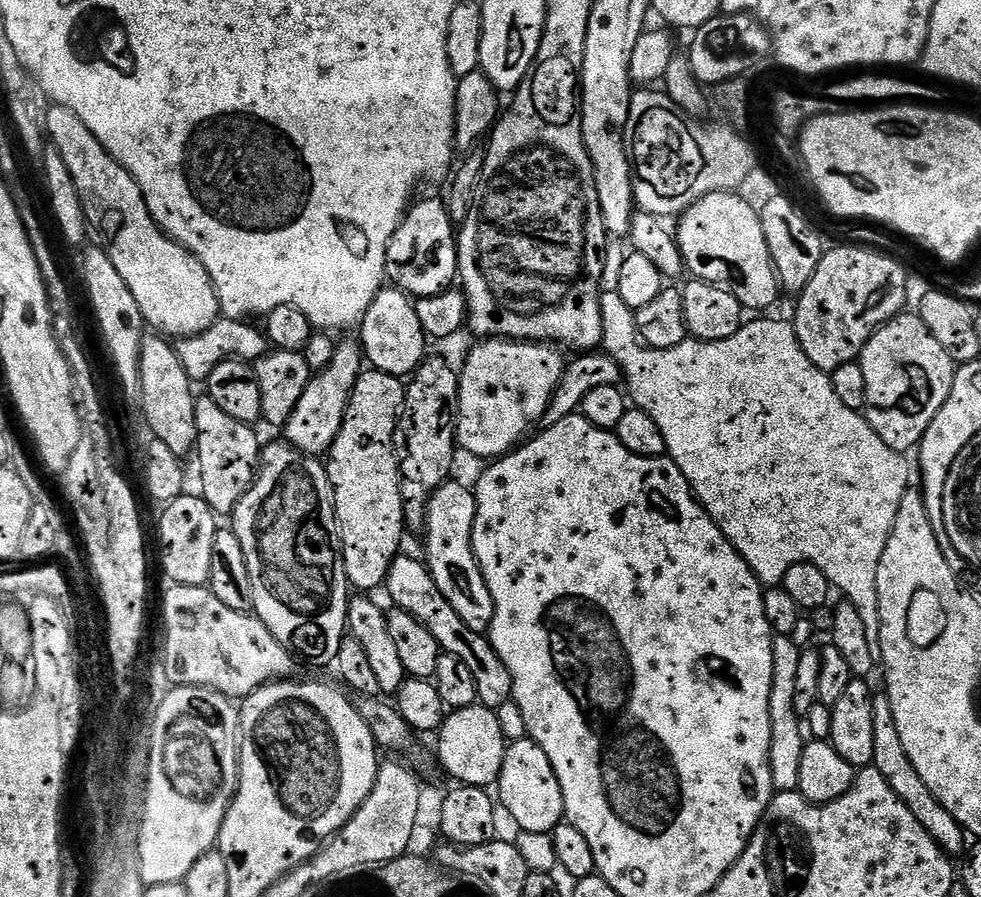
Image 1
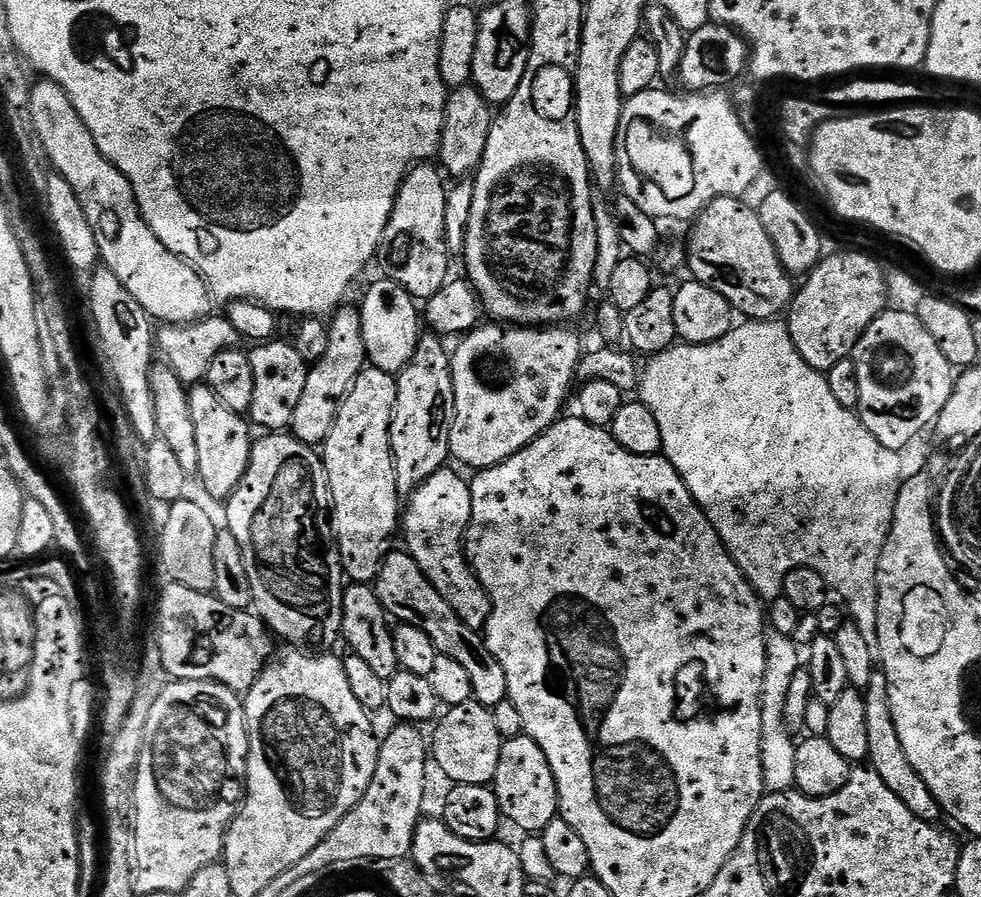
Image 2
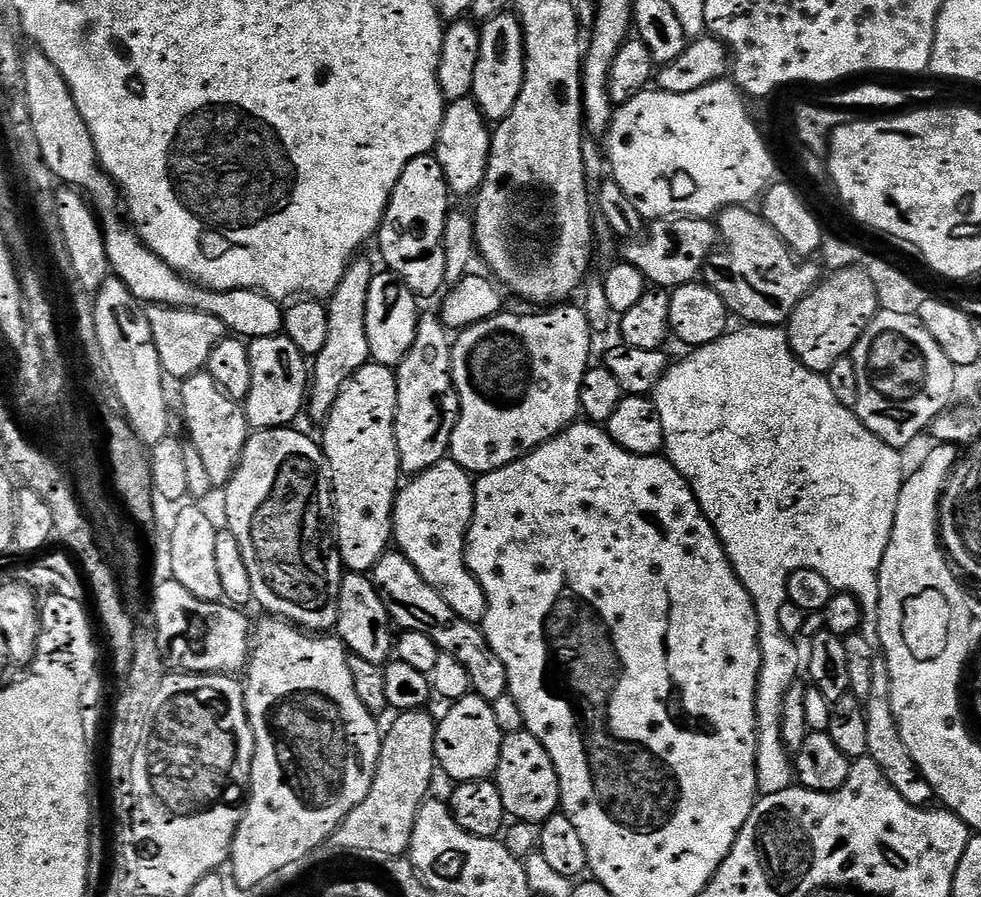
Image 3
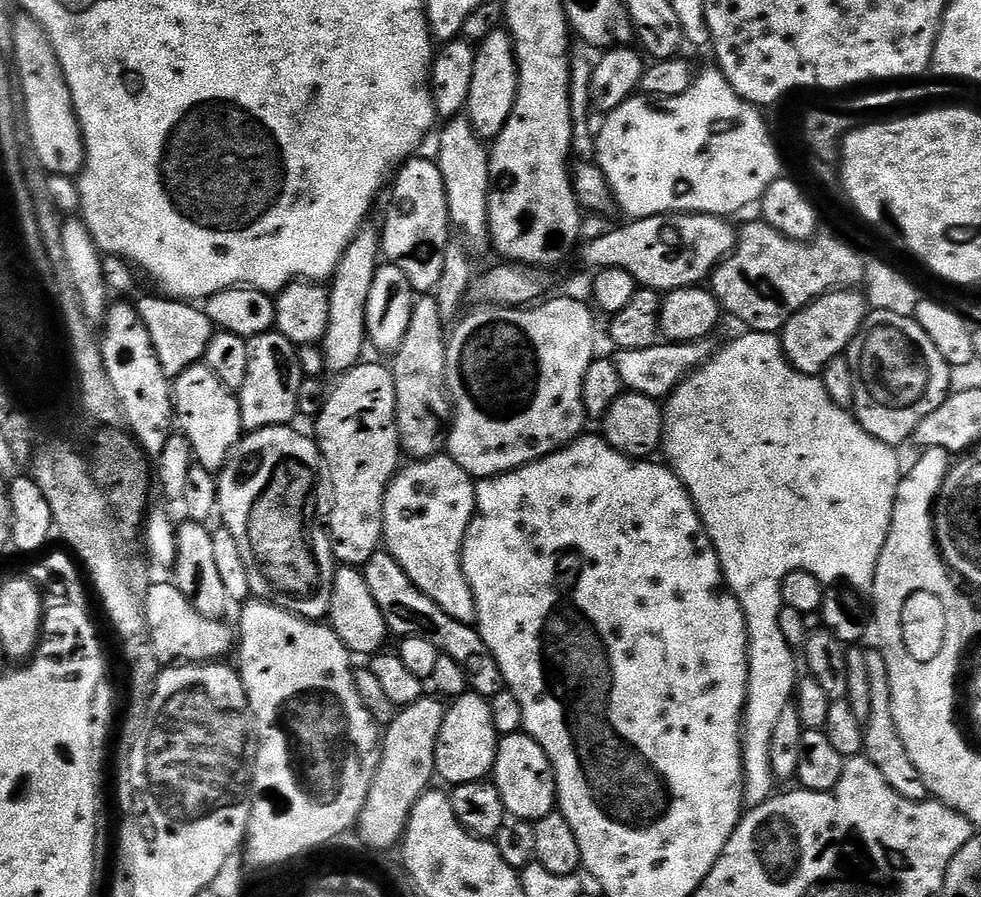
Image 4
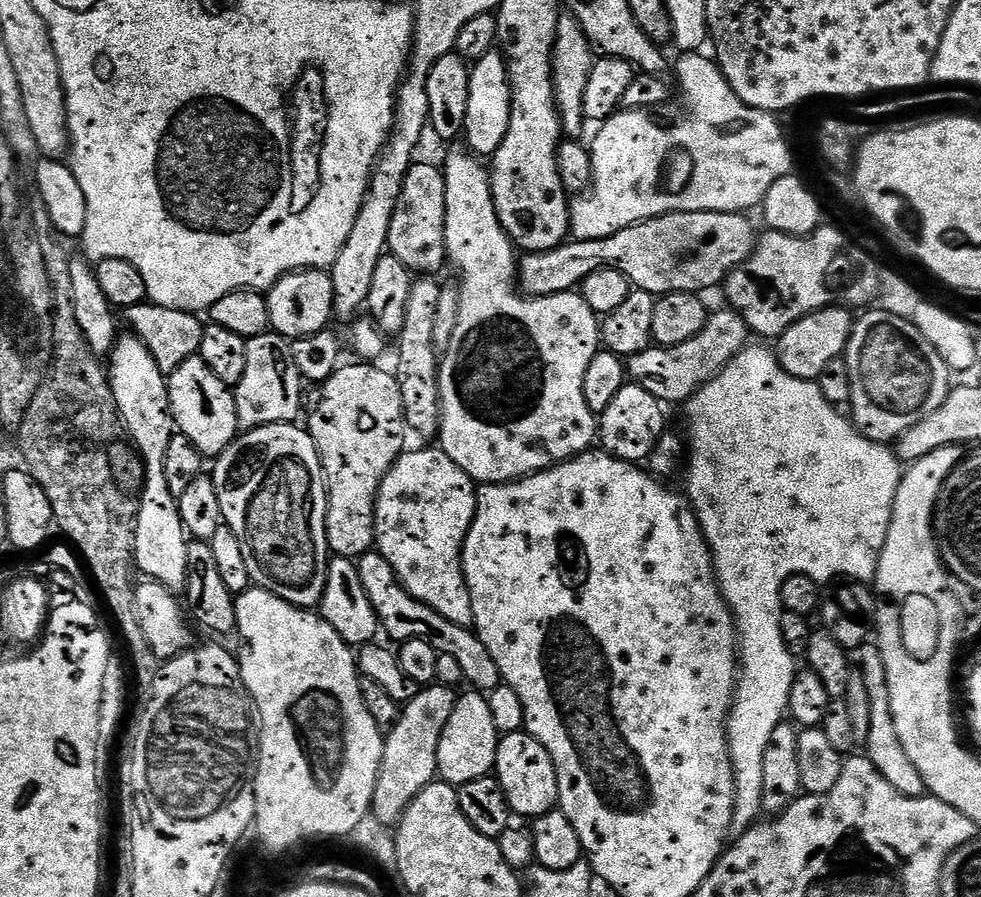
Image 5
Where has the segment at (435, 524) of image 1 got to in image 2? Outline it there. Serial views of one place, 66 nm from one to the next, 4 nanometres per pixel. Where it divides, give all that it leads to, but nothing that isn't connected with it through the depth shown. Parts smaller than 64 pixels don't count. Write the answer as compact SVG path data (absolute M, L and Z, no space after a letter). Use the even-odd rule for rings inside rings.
M445 466L438 474L426 478L422 486L407 497L402 512L402 536L406 551L418 562L426 578L450 602L454 614L466 622L466 626L483 630L488 626L488 616L492 612L492 600L480 585L480 580L472 570L464 551L464 535L468 533L468 523L472 513L472 486L463 480L451 467Z

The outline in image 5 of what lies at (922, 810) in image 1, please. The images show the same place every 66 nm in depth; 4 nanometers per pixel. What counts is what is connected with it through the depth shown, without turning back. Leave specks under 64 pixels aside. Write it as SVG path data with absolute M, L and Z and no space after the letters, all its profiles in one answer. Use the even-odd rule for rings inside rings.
M869 642L855 649L858 670L866 682L866 691L870 694L870 734L866 745L868 761L898 790L903 796L922 796L926 789L922 774L918 774L918 766L910 762L910 754L902 747L902 738L898 738L898 726L894 726L894 714L890 710L890 686L886 682L886 662L882 662L882 654L875 643Z

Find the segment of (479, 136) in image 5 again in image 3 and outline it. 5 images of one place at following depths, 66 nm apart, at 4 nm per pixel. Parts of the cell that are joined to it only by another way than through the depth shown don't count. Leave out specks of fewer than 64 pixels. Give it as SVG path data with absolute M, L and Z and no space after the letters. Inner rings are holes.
M511 11L498 14L483 21L480 28L482 50L478 58L478 67L474 69L474 86L471 97L482 110L484 119L489 122L505 120L522 94L524 81L524 31L519 16Z

